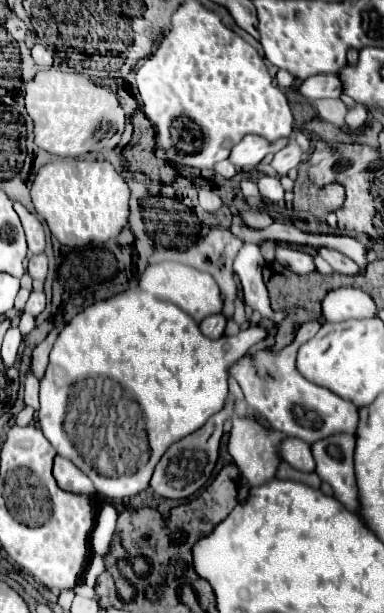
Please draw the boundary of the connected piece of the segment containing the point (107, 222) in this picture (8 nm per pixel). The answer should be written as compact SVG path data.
M63 159L47 163L39 169L33 181L31 199L35 211L45 219L53 237L69 247L105 243L107 239L117 237L127 225L129 187L109 161Z

